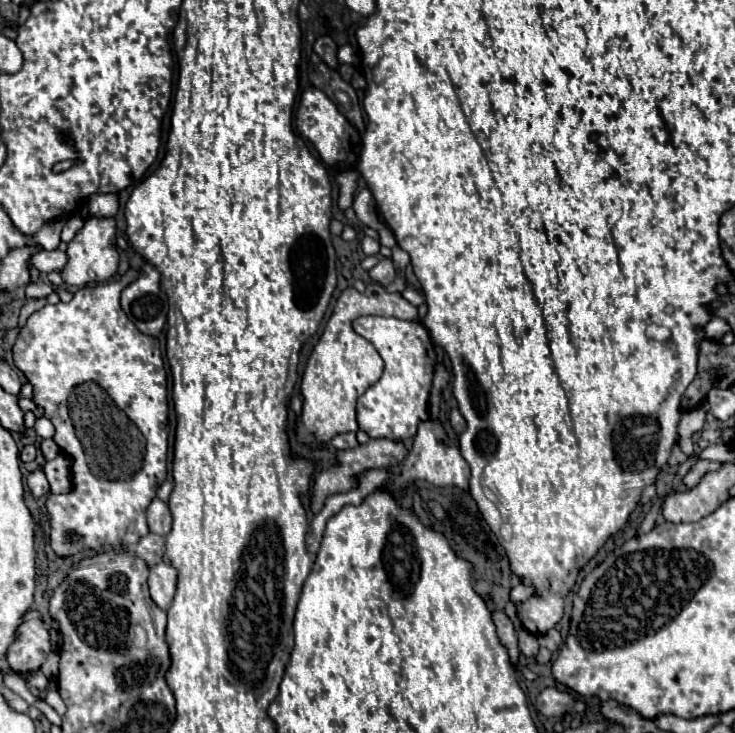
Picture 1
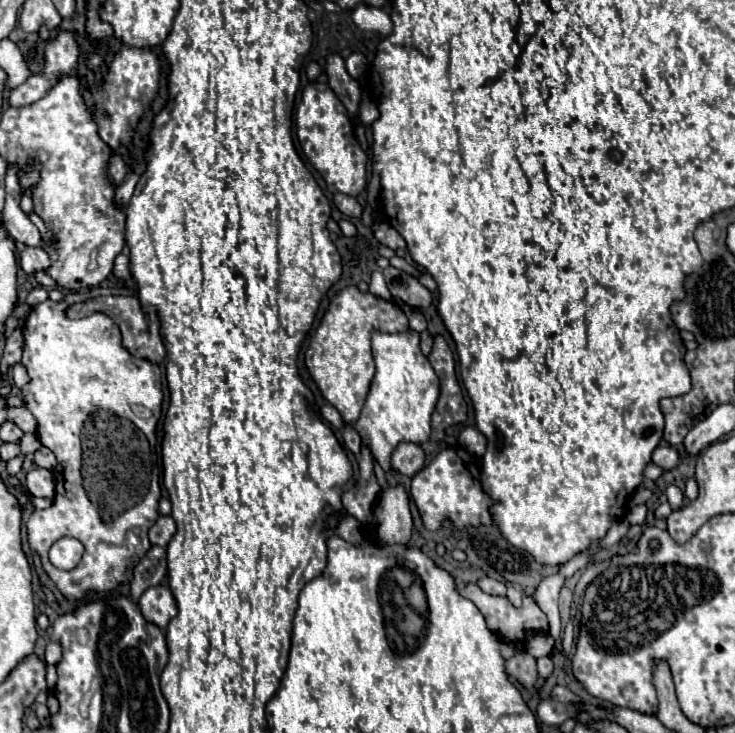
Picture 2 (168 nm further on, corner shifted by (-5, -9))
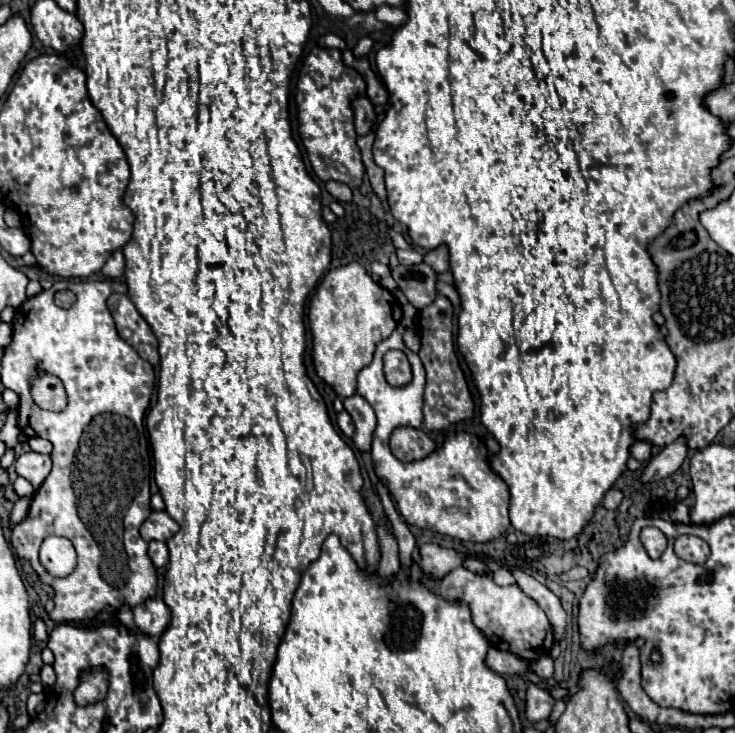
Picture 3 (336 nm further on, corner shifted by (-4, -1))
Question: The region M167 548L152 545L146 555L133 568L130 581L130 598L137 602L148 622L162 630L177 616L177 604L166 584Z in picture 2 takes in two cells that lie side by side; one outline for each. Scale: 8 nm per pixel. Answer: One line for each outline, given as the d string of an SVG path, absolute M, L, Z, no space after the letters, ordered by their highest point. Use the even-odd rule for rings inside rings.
M152 545L133 568L129 583L131 600L139 601L140 595L150 586L166 582L167 570L167 548Z
M166 582L150 586L140 595L137 603L146 620L162 630L165 630L170 620L178 614L176 600Z

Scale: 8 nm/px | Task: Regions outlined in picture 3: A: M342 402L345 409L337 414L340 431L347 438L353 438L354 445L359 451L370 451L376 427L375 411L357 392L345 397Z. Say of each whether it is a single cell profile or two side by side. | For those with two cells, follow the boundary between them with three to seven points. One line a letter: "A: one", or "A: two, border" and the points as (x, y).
A: two, border (345, 409), (354, 425), (352, 436)

